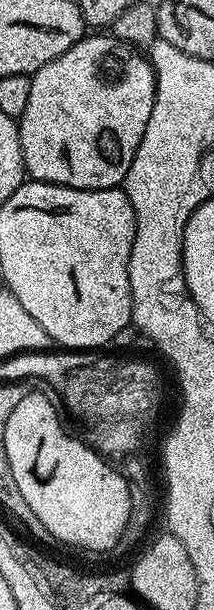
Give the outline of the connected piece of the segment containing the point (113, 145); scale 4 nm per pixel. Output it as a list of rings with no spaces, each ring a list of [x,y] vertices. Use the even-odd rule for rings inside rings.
[[[94,32],[83,36],[75,46],[68,48],[68,52],[64,52],[64,56],[56,56],[56,60],[44,64],[44,68],[33,74],[30,83],[32,93],[22,117],[17,119],[27,175],[35,182],[51,182],[77,190],[121,187],[136,156],[136,148],[140,148],[140,140],[144,140],[148,116],[152,116],[158,80],[149,57],[109,33]]]

